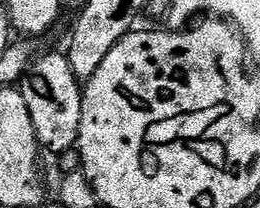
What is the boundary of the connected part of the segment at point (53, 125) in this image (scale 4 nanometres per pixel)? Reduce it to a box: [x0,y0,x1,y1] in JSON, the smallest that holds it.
[20,52,83,155]

